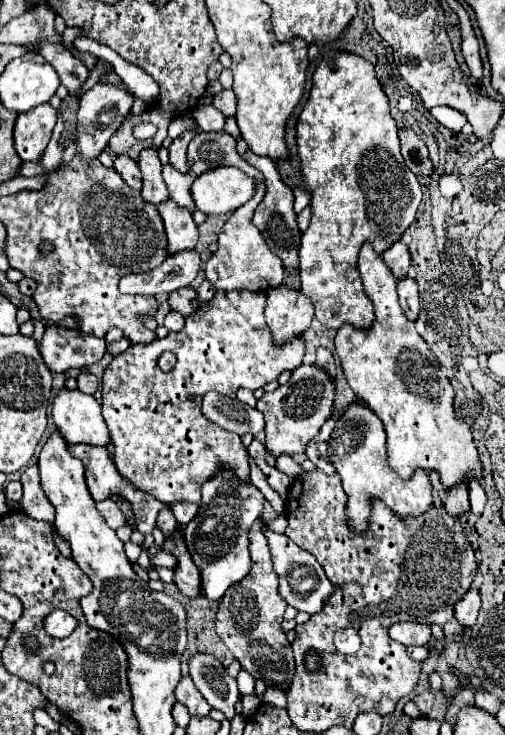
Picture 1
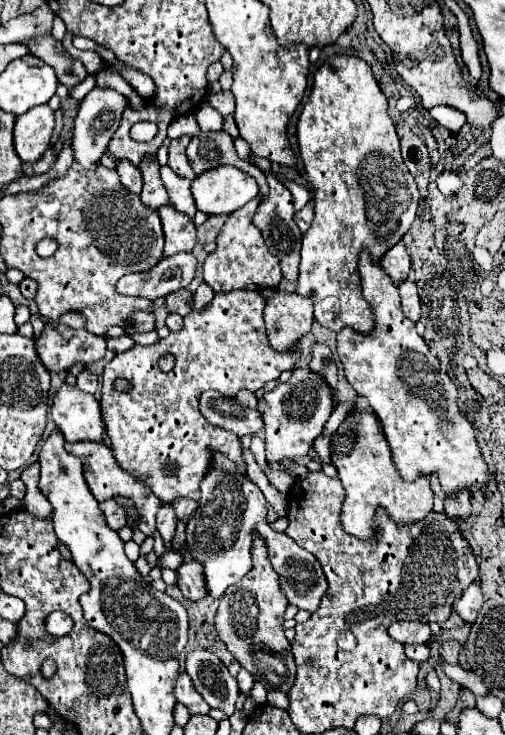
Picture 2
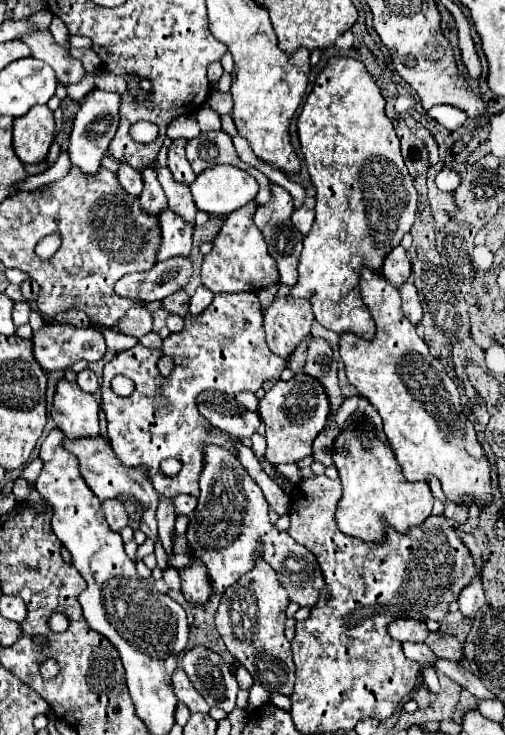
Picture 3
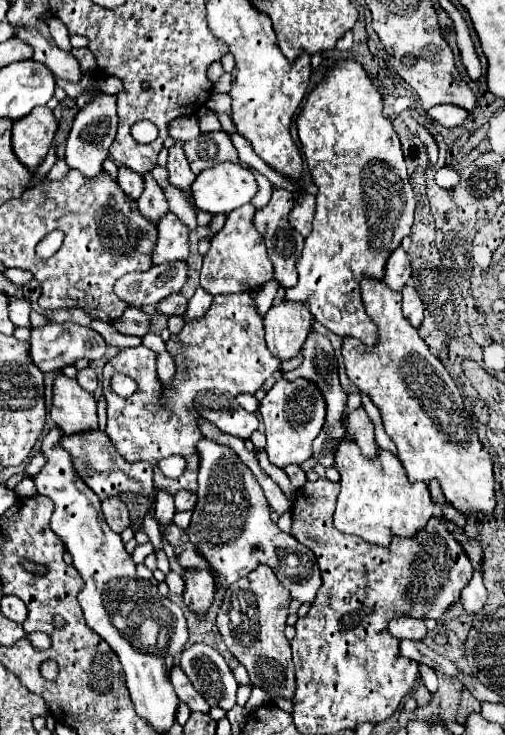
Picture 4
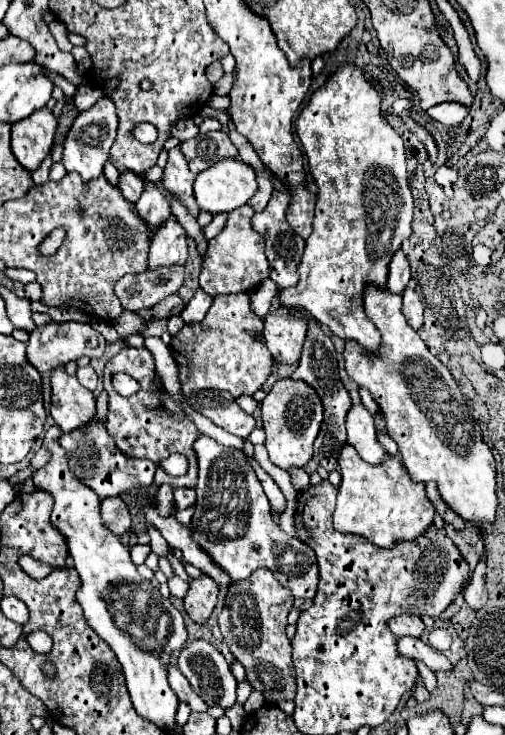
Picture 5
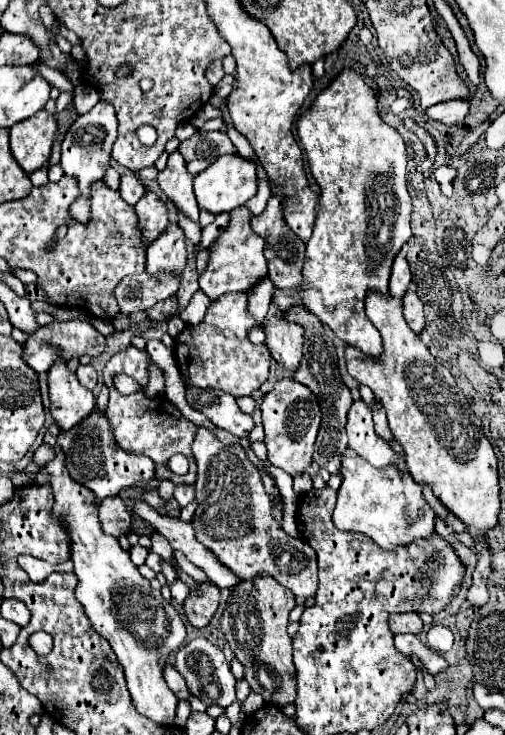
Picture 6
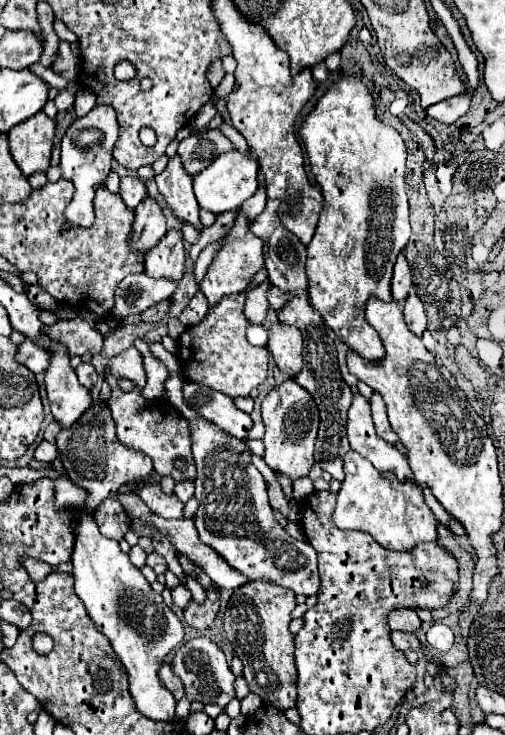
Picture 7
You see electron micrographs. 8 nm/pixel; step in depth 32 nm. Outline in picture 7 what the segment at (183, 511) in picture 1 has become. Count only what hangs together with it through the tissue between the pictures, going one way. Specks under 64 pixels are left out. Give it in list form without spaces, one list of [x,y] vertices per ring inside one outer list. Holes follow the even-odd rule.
[[[182,480],[176,484],[174,488],[174,494],[182,500],[182,502],[188,502],[192,496],[194,496],[194,482],[192,480]]]

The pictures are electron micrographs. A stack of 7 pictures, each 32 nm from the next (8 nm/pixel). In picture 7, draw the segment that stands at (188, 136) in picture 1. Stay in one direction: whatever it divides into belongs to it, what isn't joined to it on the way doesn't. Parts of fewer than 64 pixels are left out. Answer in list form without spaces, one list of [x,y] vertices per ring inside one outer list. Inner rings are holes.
[[[178,156],[170,158],[166,170],[158,174],[158,190],[164,196],[168,208],[172,214],[186,224],[192,224],[198,232],[204,230],[204,226],[198,220],[198,202],[192,192],[192,178],[182,168],[182,162]]]

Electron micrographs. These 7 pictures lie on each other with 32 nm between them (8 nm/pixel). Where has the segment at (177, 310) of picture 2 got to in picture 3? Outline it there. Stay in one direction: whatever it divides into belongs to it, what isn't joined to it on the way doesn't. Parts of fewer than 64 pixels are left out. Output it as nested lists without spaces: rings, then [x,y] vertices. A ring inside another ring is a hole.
[[[174,292],[174,296],[168,296],[166,300],[162,300],[162,308],[168,314],[178,314],[178,316],[186,316],[188,314],[188,294],[186,292]]]

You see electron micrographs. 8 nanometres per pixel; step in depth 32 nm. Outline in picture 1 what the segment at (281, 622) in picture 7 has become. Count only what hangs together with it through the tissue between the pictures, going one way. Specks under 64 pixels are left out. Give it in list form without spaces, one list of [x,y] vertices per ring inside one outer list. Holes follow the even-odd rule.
[[[260,524],[250,530],[250,554],[250,572],[234,586],[234,590],[228,590],[220,600],[216,614],[216,632],[228,646],[232,656],[240,662],[240,666],[248,670],[256,680],[262,680],[266,686],[288,690],[296,670],[290,642],[286,640],[286,634],[280,626],[288,604],[278,592],[278,576],[272,568],[268,544],[260,530]]]

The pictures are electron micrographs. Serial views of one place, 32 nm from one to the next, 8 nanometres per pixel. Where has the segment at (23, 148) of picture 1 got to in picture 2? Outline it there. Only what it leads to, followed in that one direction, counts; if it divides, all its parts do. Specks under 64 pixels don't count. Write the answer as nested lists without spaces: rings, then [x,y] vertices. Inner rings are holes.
[[[48,104],[34,106],[14,122],[14,150],[22,162],[38,162],[50,146],[54,112]]]

